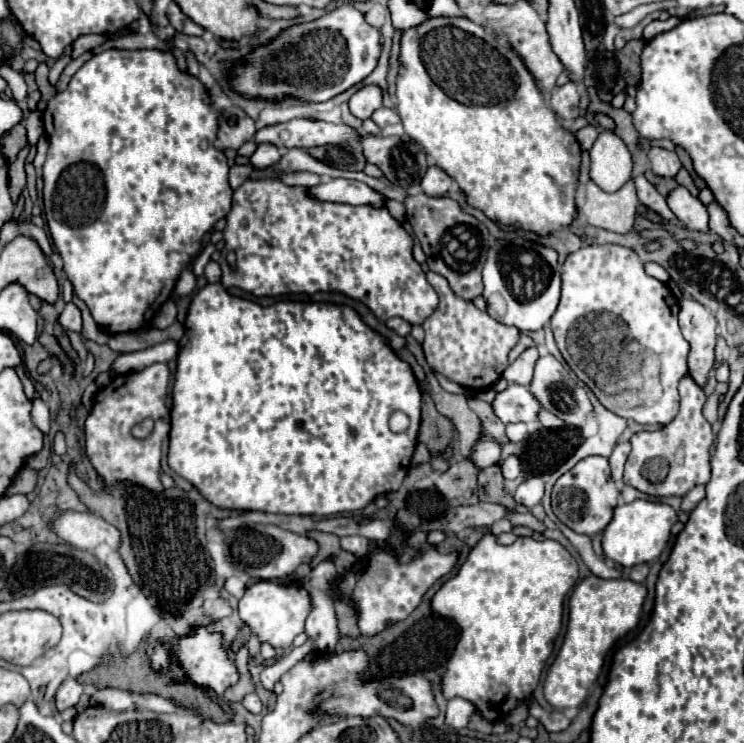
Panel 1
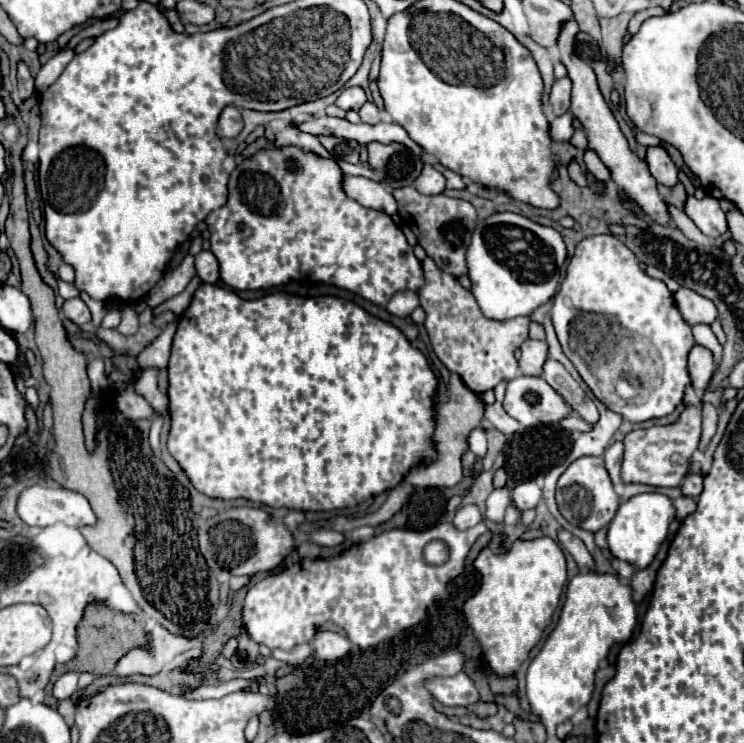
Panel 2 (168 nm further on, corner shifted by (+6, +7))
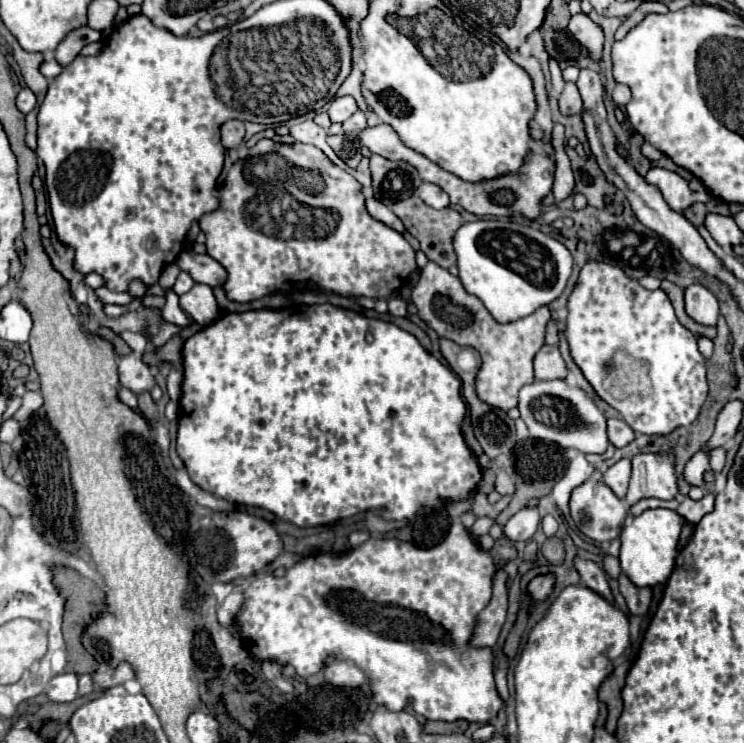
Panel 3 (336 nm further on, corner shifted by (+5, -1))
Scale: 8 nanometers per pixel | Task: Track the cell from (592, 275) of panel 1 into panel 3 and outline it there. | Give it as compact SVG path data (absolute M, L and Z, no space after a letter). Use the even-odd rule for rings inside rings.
M588 261L568 297L568 317L564 337L574 363L580 367L596 395L614 407L622 419L636 431L646 435L668 435L680 425L690 425L706 401L706 359L696 347L696 337L674 315L672 303L662 289L648 291L616 265L604 261Z

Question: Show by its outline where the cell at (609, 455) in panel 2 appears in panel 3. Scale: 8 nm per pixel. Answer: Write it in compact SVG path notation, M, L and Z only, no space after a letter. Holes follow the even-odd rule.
M620 459L620 461L616 461L616 463L602 475L602 481L614 491L614 495L616 495L618 499L624 499L626 487L628 487L628 479L630 479L630 459Z

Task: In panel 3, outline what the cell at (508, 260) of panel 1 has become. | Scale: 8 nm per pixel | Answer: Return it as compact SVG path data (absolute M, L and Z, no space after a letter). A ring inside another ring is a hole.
M478 219L474 223L466 223L454 235L454 249L458 255L460 281L464 289L476 295L498 323L516 321L520 317L534 313L544 305L550 305L554 299L560 297L572 273L572 255L560 241L556 241L554 237L538 229L518 225L512 221L490 221L490 219L480 221Z

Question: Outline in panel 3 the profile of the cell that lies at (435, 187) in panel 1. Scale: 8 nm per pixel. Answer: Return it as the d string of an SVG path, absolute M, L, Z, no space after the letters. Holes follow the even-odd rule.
M422 183L416 193L418 193L418 197L420 197L424 203L428 203L428 205L434 207L434 209L444 209L444 207L450 205L448 195L446 195L438 185L434 185L434 183Z

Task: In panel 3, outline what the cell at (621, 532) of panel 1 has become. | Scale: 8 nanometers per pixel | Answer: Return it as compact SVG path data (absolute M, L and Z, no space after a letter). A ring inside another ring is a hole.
M646 509L642 515L628 521L620 533L620 565L624 575L638 587L664 583L674 567L676 543L682 527L684 519L670 509Z

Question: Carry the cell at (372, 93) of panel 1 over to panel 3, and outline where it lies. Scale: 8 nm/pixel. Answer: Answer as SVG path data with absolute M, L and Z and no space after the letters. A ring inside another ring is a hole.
M338 97L330 103L330 119L332 121L338 121L338 123L344 123L352 113L358 111L358 105L354 101L354 97Z

